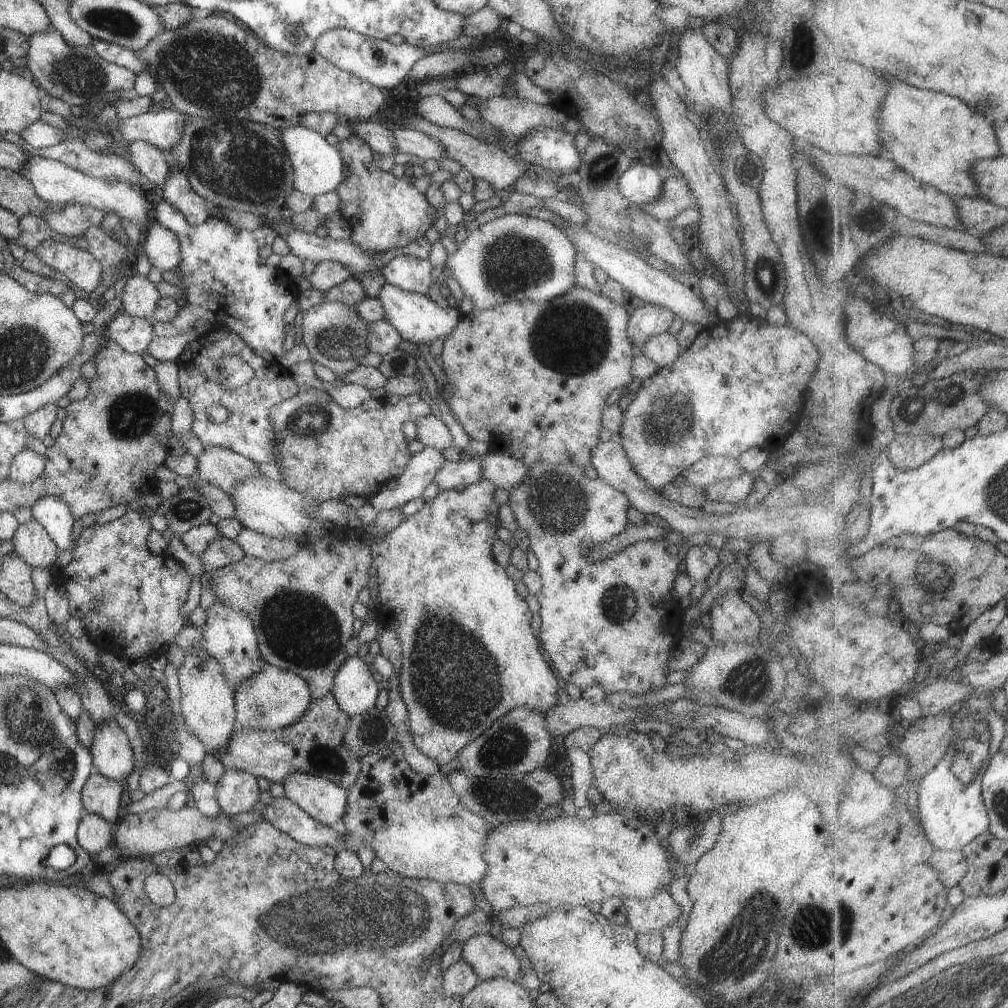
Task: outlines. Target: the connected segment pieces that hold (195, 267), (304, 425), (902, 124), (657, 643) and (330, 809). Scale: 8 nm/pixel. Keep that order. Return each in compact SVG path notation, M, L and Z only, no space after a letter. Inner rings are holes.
M163 199L155 204L153 218L179 240L179 264L173 271L181 274L176 286L185 292L185 306L179 308L173 322L152 320L154 336L181 334L191 330L193 322L209 320L213 327L230 328L253 350L266 350L273 356L281 354L280 346L287 330L283 313L295 300L295 285L277 268L257 263L259 246L271 244L275 240L275 232L268 227L236 230L229 222L211 216L205 222L191 226L179 210Z
M307 385L299 386L293 398L283 400L269 410L269 424L275 432L273 454L277 456L277 462L273 464L279 470L282 483L307 496L315 506L339 496L371 499L388 480L399 478L407 462L411 460L412 455L407 450L407 440L401 428L403 422L416 421L417 418L431 415L430 405L430 402L423 400L419 394L409 394L400 397L395 406L388 404L384 398L369 397L359 406L344 410L325 391L314 390Z
M897 78L889 84L879 120L885 152L915 178L949 196L980 198L970 164L1003 155L991 119L975 114L971 106L965 106L959 98L919 90Z
M537 462L533 464L525 478L515 484L509 490L509 497L507 502L511 505L515 522L517 523L517 530L522 530L529 539L529 547L535 555L537 560L537 568L535 572L541 582L541 589L536 595L539 603L538 616L540 618L539 632L537 633L538 641L541 648L545 650L547 657L549 657L550 668L555 670L557 674L567 684L574 684L575 686L598 685L603 688L605 693L612 692L628 692L629 694L645 694L646 692L655 692L665 684L665 677L669 670L666 668L666 660L669 651L673 650L676 642L681 637L680 627L682 626L683 609L679 606L677 599L672 591L672 582L678 573L676 554L679 547L667 542L665 539L645 539L627 545L618 549L610 558L599 562L598 564L589 564L585 559L587 548L591 548L598 542L608 541L611 536L620 533L627 525L625 514L630 506L629 499L623 492L612 487L608 482L605 482L599 477L588 478L583 474L584 467L581 465L564 465L564 464L547 464L547 462Z
M303 772L287 774L282 785L287 800L299 806L310 818L327 826L340 825L346 794L339 786Z

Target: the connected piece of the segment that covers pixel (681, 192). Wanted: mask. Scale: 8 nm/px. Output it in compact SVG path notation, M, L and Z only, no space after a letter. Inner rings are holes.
M672 170L662 181L661 196L652 203L637 206L653 218L668 222L682 210L693 208L695 204L687 181L681 174Z

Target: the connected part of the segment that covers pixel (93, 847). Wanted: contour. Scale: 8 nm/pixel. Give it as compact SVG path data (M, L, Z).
M83 812L76 831L77 844L91 856L112 846L114 836L111 834L110 825L101 816Z

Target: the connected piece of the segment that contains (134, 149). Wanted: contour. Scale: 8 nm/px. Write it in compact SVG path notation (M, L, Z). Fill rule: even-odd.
M137 140L129 142L127 146L131 164L145 176L149 186L162 187L169 168L161 151L151 144Z

